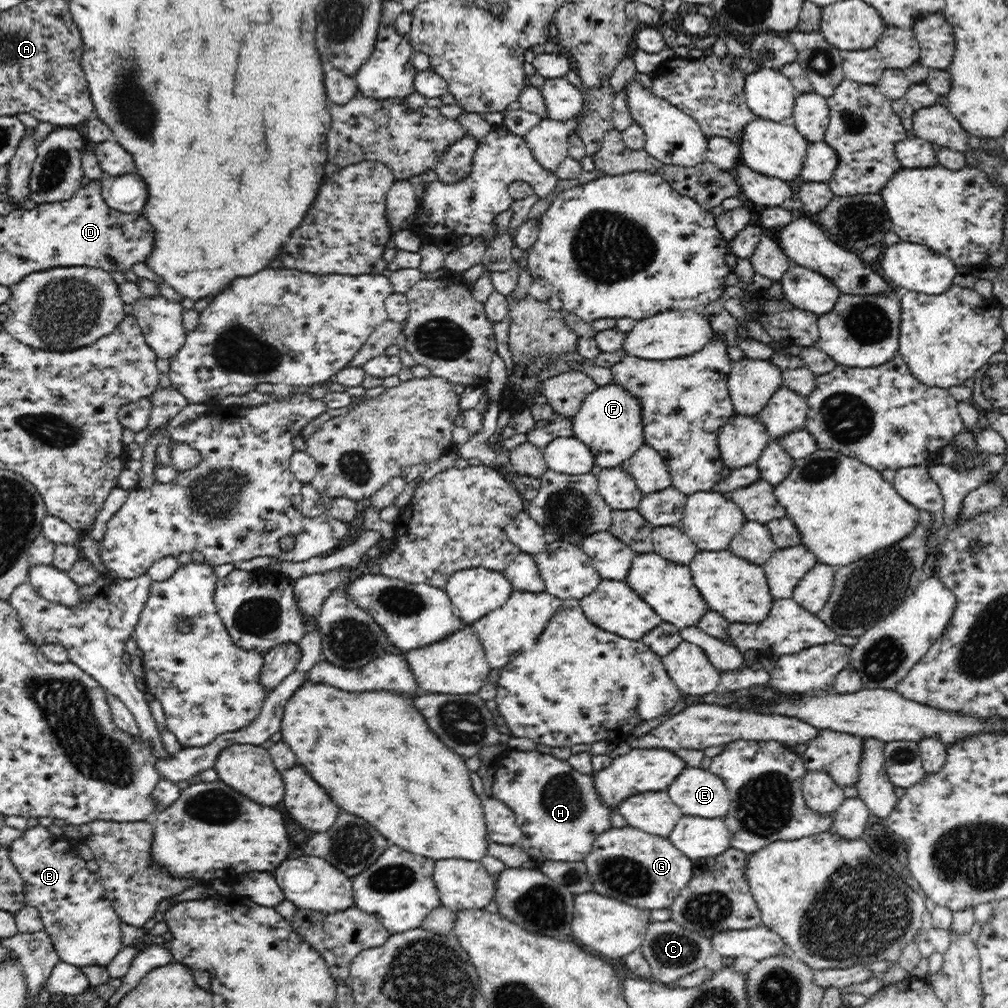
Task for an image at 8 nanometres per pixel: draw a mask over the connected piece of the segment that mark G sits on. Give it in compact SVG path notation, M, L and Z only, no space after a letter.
M632 826L610 828L598 835L592 850L584 858L584 865L592 883L592 891L625 902L639 909L669 908L679 892L692 878L693 861L680 852L670 840L648 834Z

